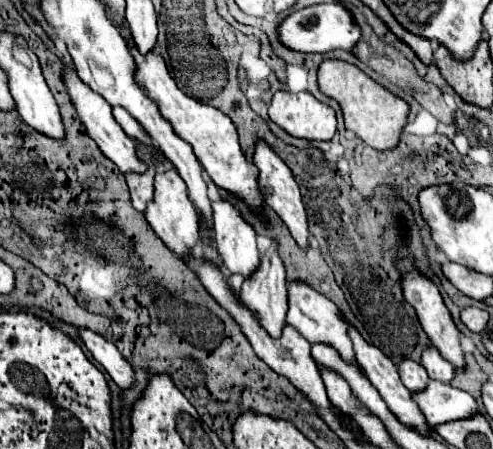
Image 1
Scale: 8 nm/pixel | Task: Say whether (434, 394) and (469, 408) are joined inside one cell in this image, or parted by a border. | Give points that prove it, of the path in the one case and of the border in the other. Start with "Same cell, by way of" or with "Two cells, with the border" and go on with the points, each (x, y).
Same cell, by way of (453, 407)

